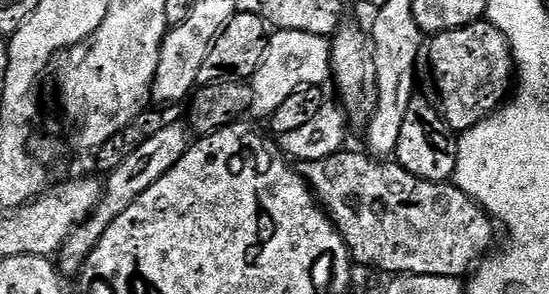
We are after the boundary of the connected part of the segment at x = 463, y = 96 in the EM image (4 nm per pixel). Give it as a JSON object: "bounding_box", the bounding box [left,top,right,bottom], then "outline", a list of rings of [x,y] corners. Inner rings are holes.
{"bounding_box":[426,19,514,131],"outline":[[[481,19],[461,29],[435,34],[431,41],[432,46],[426,49],[426,61],[428,57],[444,121],[453,131],[474,127],[505,100],[504,92],[507,89],[509,92],[513,84],[514,66],[508,40],[487,20]]]}

